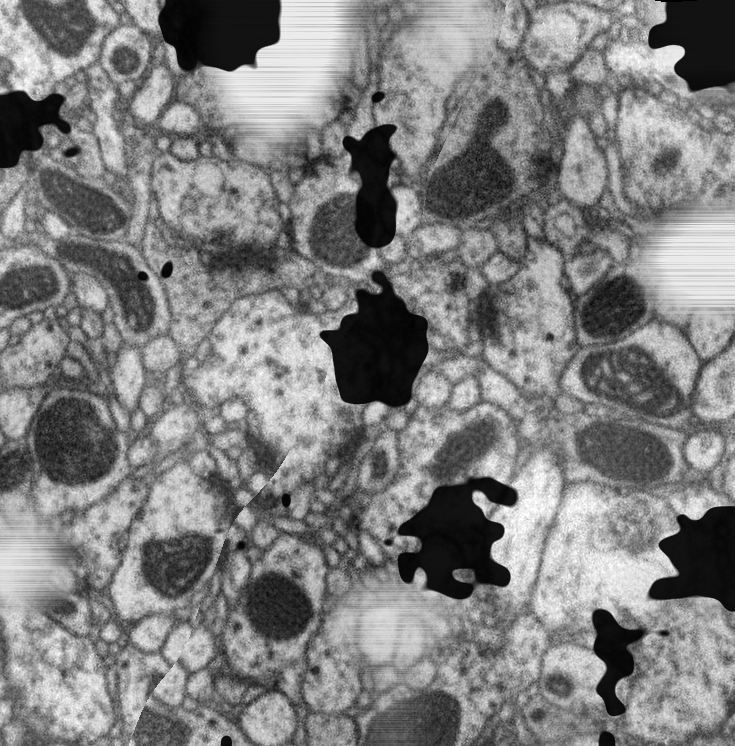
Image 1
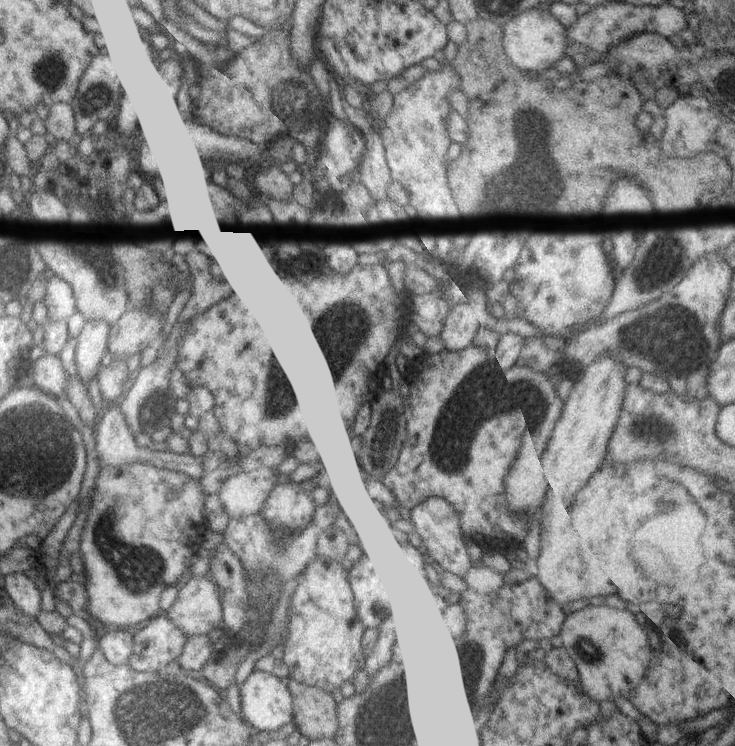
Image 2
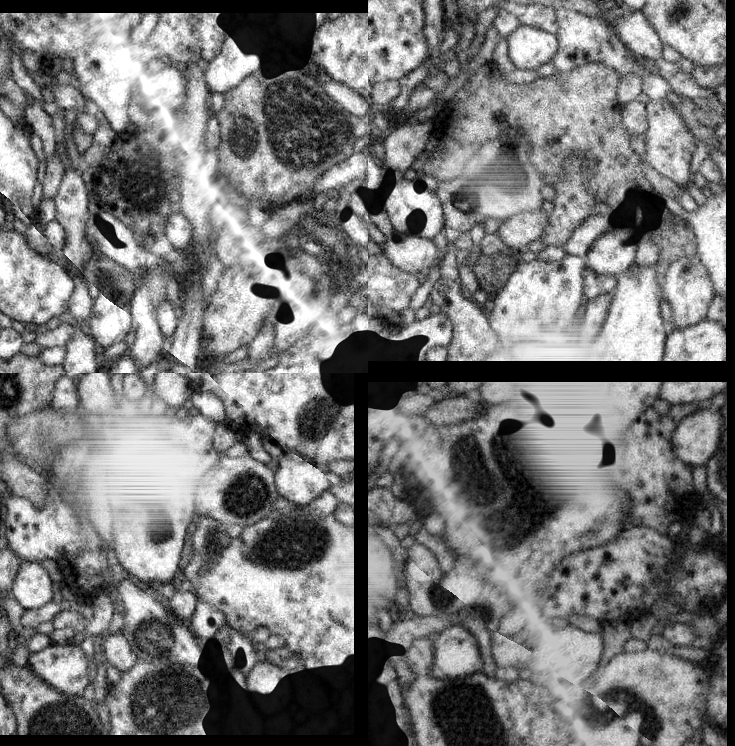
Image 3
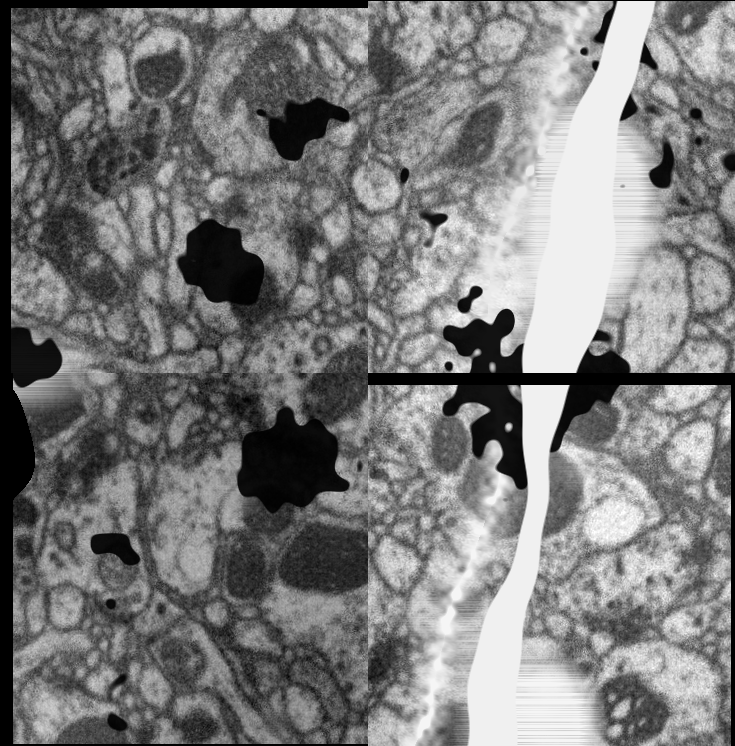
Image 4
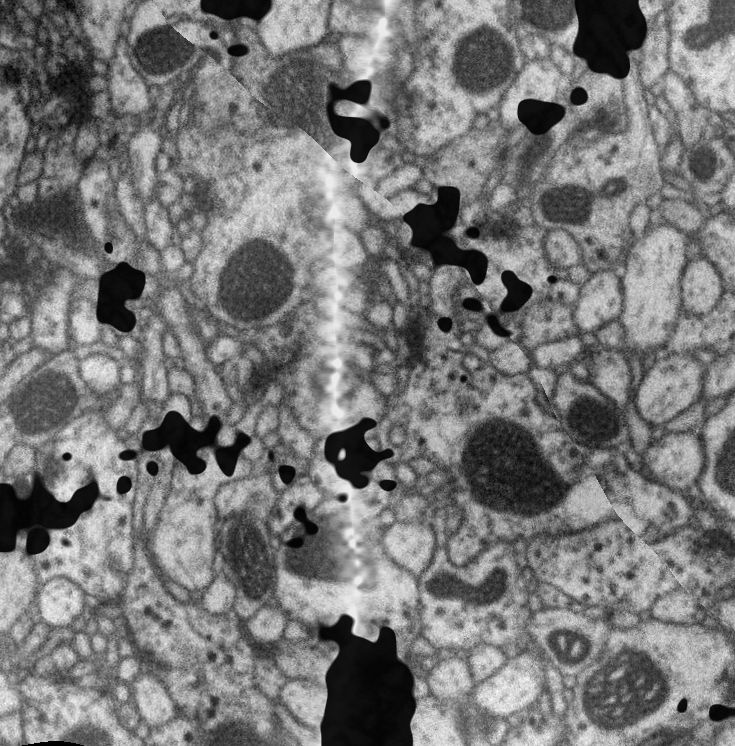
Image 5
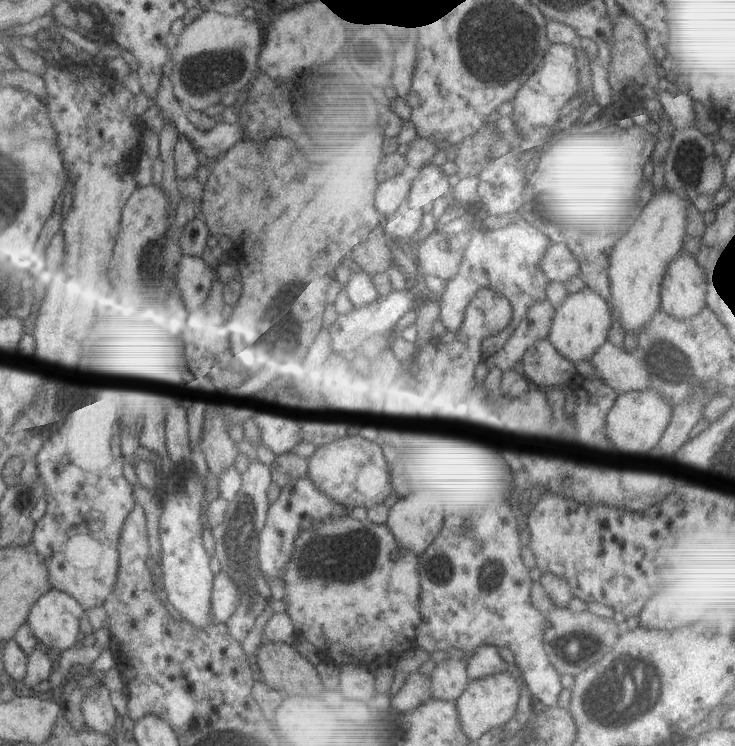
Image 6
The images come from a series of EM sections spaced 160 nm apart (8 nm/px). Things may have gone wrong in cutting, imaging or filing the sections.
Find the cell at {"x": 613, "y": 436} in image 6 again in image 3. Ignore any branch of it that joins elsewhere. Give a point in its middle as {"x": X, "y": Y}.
{"x": 692, "y": 354}

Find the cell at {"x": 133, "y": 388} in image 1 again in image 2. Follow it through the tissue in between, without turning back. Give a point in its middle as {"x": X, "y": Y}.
{"x": 92, "y": 342}

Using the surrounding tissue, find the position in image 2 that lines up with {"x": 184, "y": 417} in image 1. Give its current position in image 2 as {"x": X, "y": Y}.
{"x": 140, "y": 416}

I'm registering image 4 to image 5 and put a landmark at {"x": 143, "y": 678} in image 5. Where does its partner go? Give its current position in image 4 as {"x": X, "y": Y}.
{"x": 152, "y": 688}

